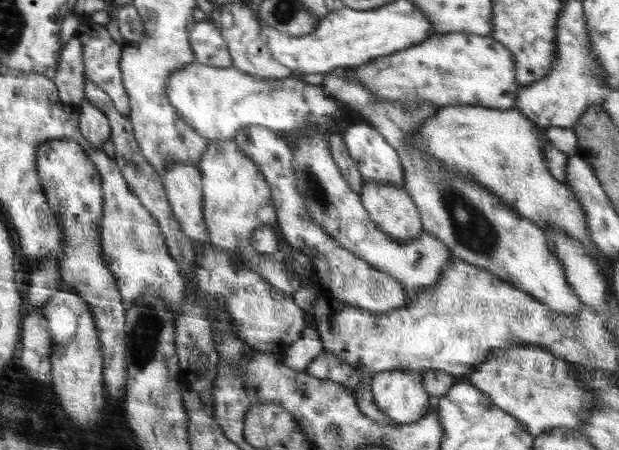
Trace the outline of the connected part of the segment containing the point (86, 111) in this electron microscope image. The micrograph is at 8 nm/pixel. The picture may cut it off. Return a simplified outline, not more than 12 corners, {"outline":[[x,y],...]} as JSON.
{"outline":[[83,99],[79,129],[102,148],[110,136],[107,115]]}

